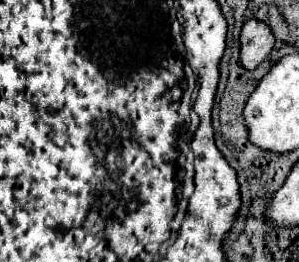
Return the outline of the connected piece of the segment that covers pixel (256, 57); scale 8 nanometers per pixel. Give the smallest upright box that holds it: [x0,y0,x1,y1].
[241,19,275,69]

